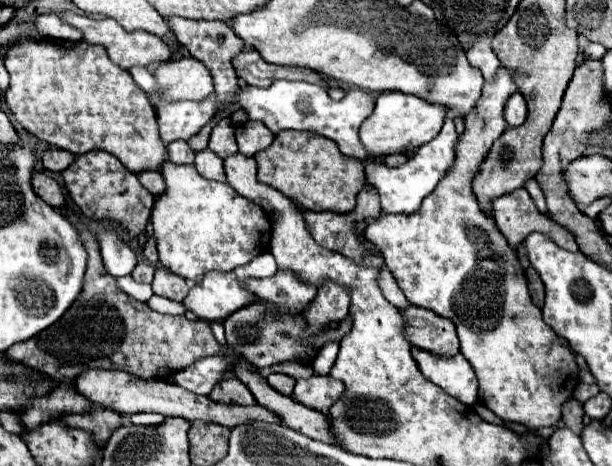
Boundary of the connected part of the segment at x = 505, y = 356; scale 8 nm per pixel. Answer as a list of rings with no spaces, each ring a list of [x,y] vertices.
[[[501,66],[495,78],[483,84],[483,96],[479,98],[475,112],[465,116],[465,134],[459,136],[455,166],[449,170],[449,174],[423,200],[415,214],[381,214],[365,228],[363,236],[383,252],[387,268],[413,306],[433,310],[435,314],[453,320],[461,342],[461,354],[473,366],[479,380],[479,402],[503,422],[517,422],[529,430],[537,430],[541,426],[555,426],[559,422],[561,404],[571,398],[571,392],[577,386],[579,368],[571,350],[563,346],[553,328],[543,322],[541,310],[529,296],[527,280],[519,266],[517,254],[507,246],[507,240],[503,234],[499,234],[493,218],[481,212],[471,190],[471,180],[479,170],[479,162],[507,128],[503,108],[513,92],[517,92],[515,72]]]

